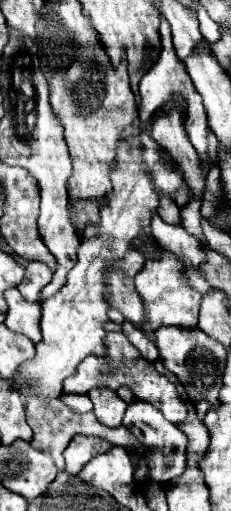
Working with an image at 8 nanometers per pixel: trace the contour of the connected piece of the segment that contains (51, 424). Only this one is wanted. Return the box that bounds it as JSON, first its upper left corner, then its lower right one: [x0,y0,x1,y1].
[26,397,148,483]

